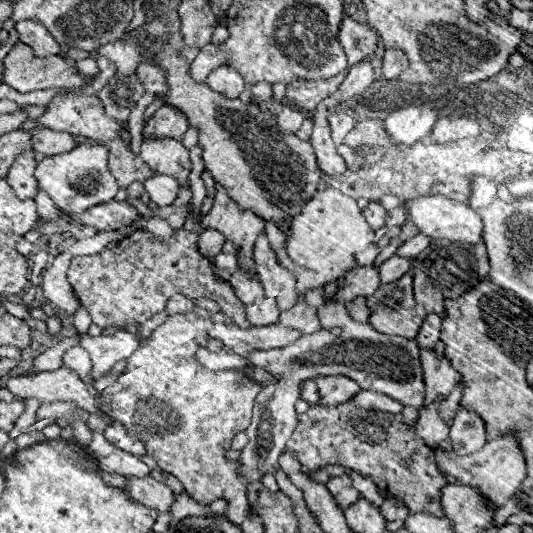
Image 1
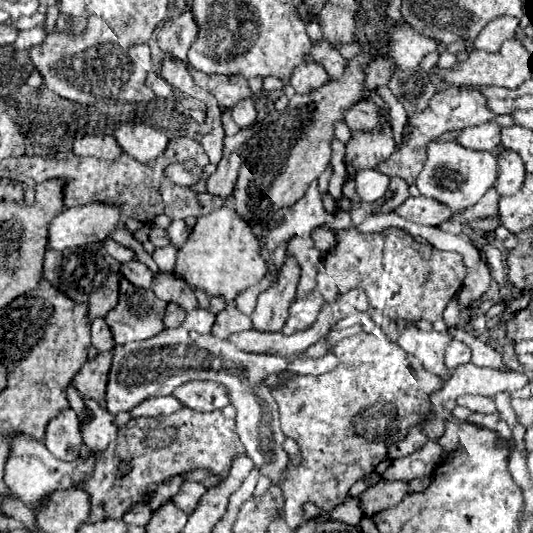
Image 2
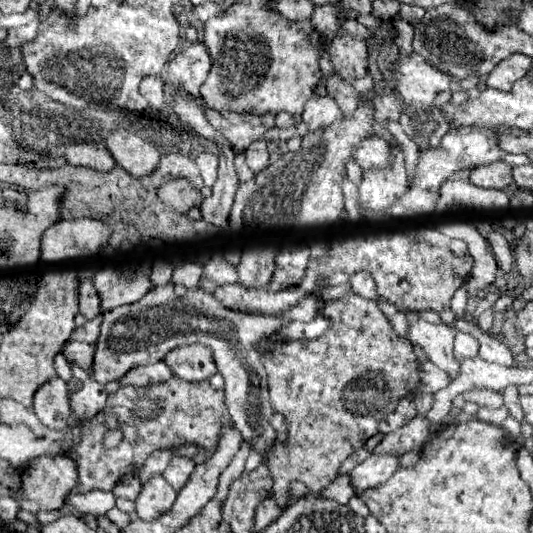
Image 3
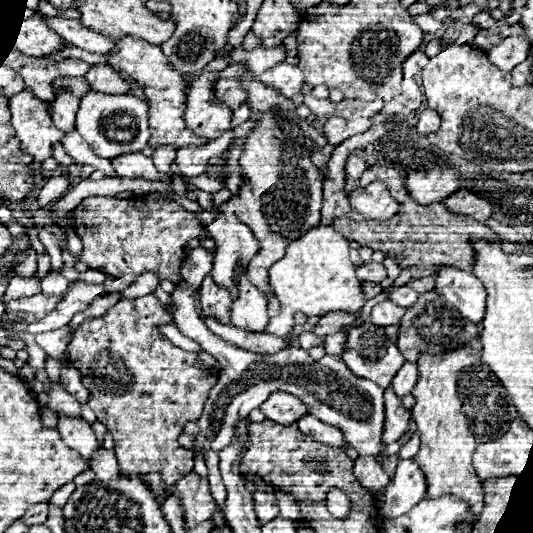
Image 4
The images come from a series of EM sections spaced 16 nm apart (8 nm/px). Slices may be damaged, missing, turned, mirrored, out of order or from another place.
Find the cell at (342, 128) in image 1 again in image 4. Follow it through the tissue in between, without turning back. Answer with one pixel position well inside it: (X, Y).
(354, 165)

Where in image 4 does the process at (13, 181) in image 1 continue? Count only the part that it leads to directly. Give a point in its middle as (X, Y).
(64, 107)

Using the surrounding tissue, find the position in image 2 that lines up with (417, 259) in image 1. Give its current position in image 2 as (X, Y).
(113, 264)

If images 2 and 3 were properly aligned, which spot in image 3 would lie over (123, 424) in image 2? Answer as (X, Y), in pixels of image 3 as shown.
(112, 393)

